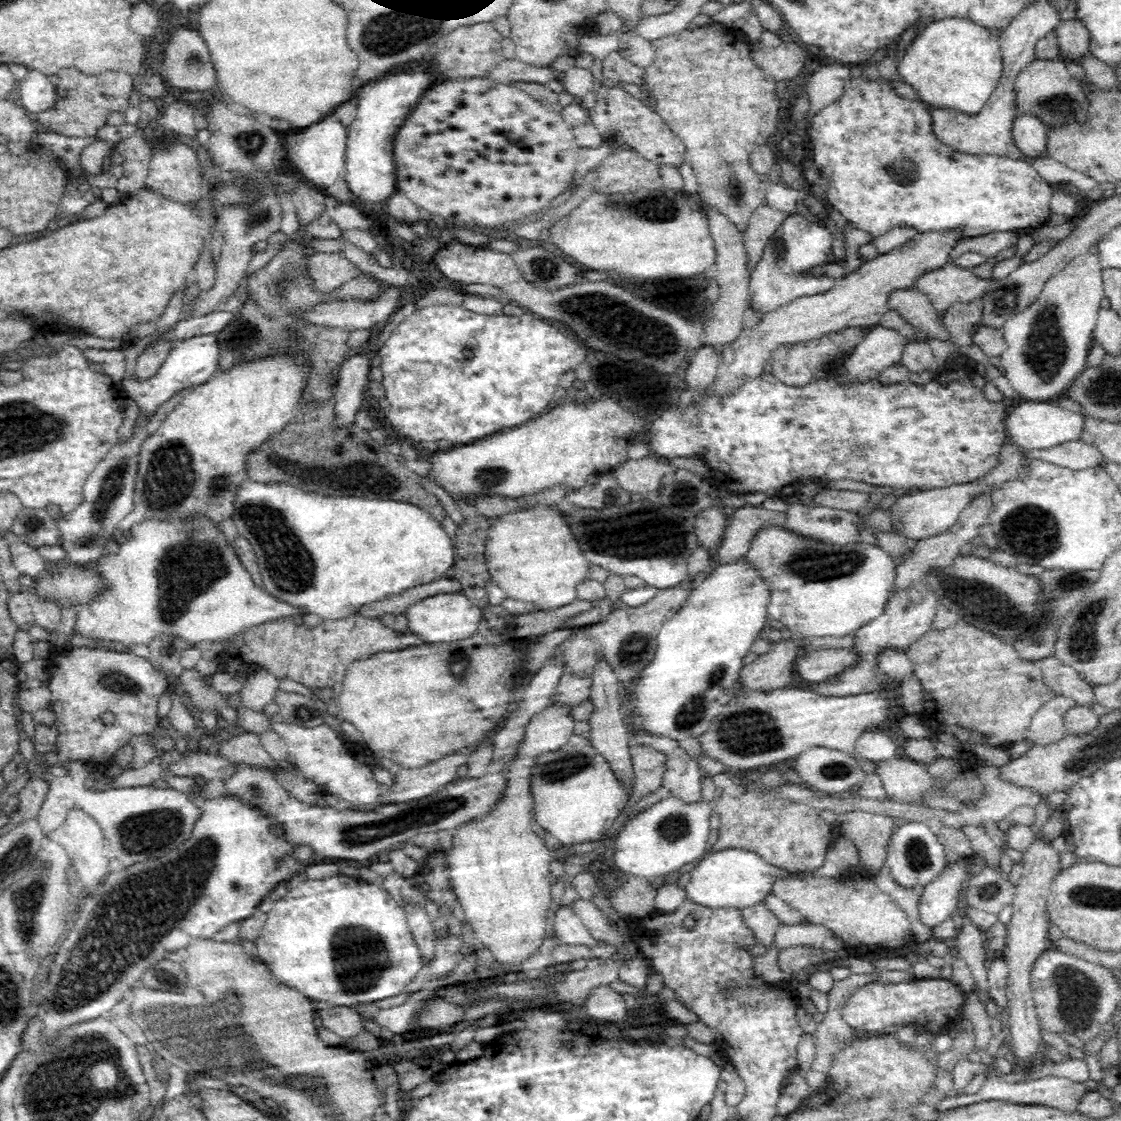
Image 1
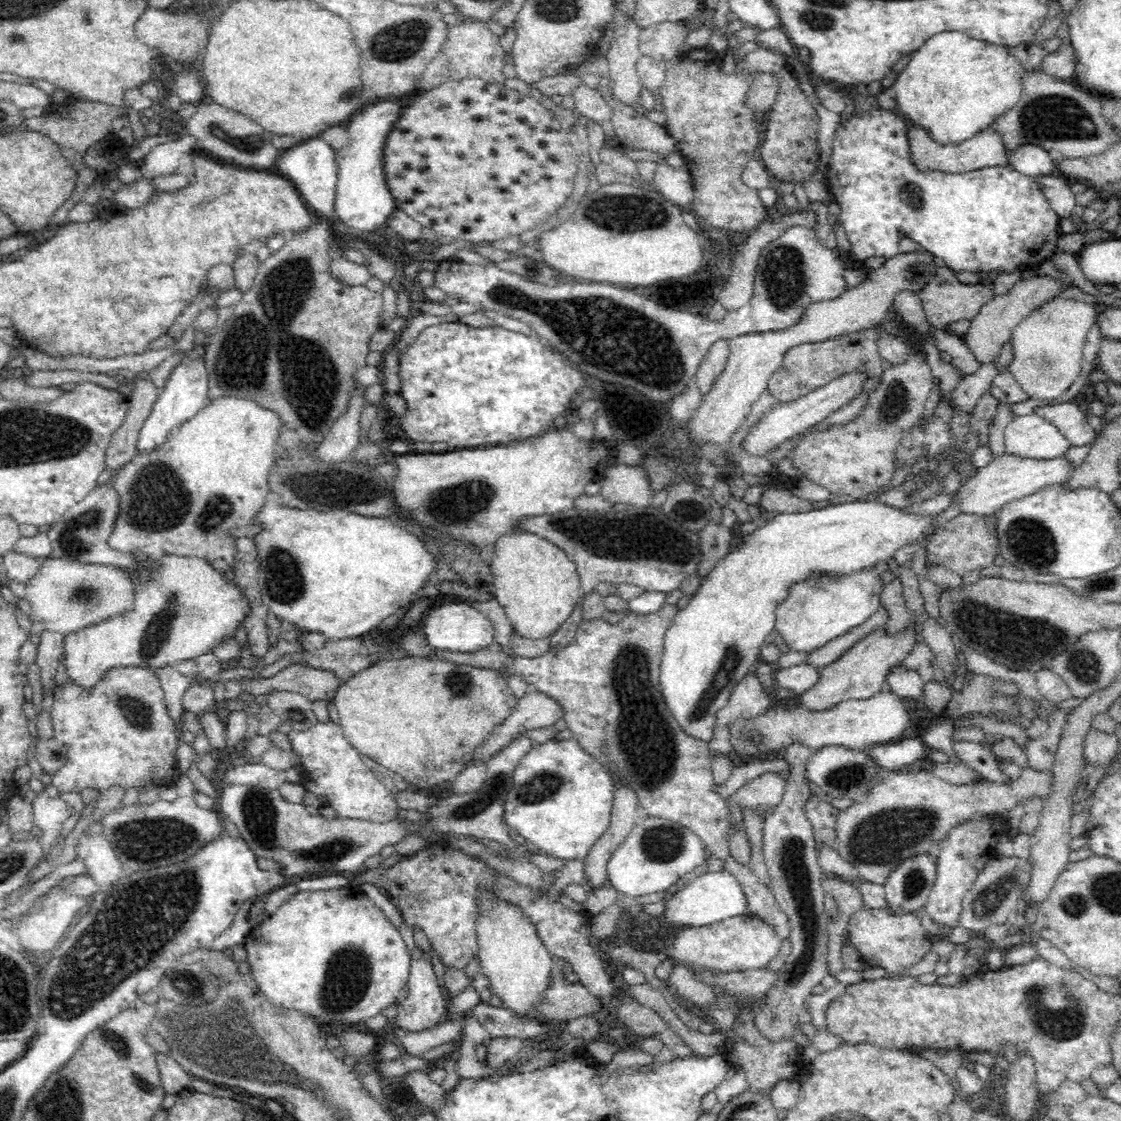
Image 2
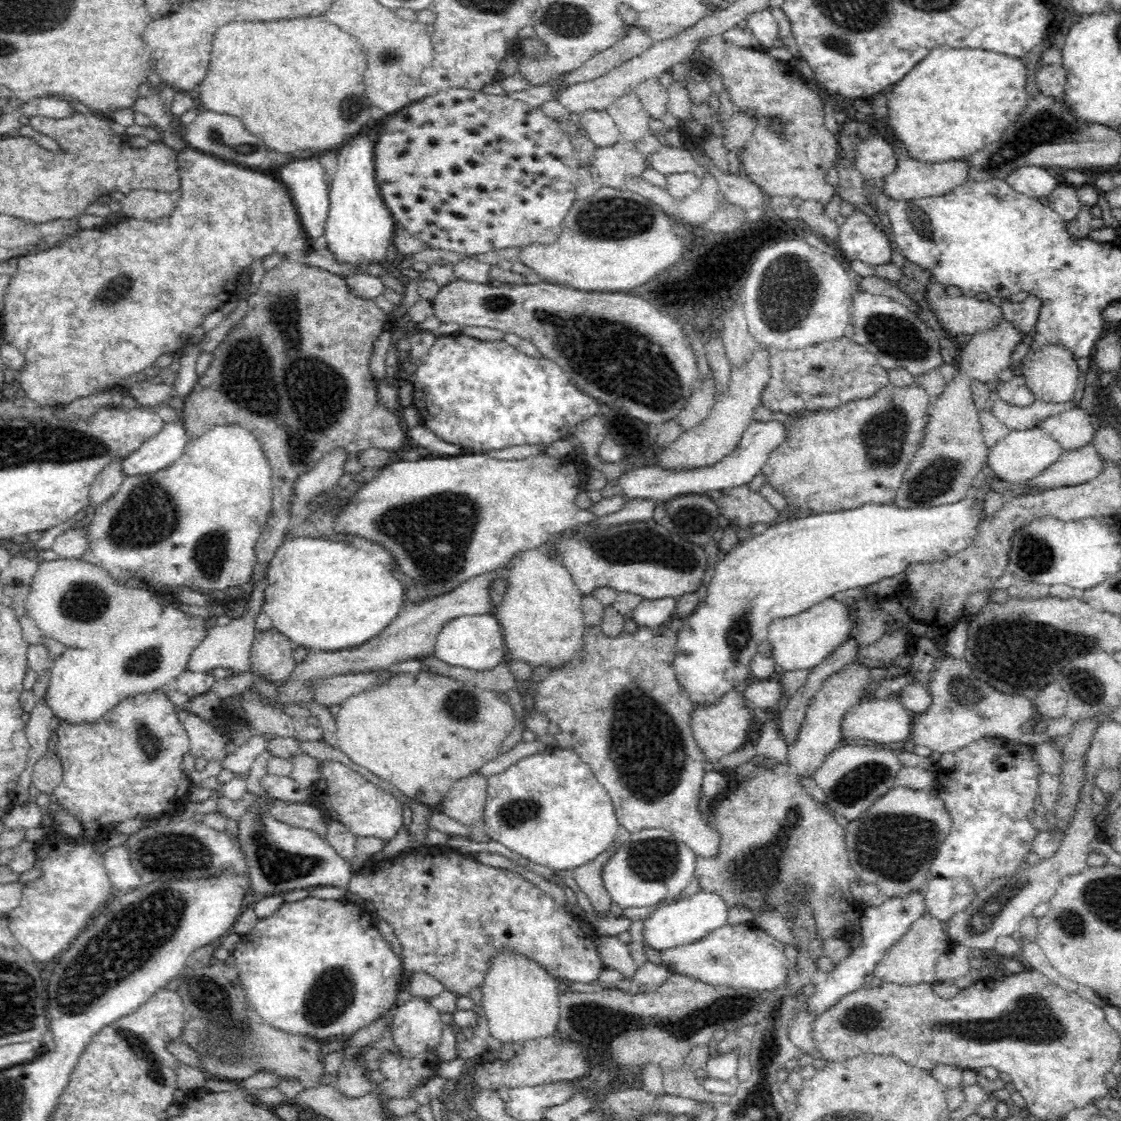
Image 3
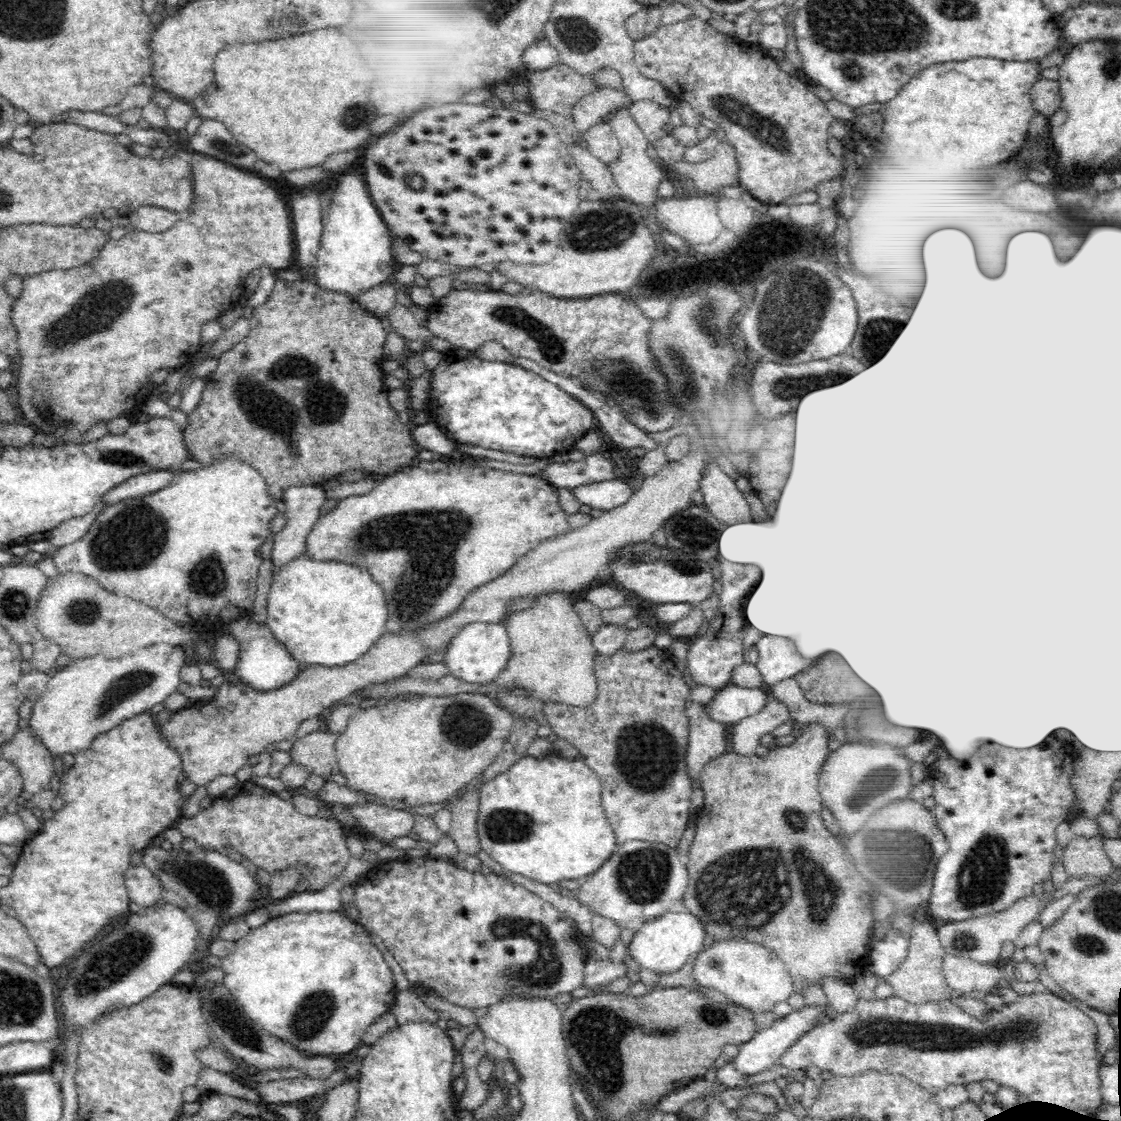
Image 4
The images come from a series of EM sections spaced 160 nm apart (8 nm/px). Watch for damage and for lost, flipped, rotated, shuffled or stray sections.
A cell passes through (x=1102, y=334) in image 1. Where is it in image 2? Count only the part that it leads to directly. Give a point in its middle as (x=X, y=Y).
(x=1115, y=358)

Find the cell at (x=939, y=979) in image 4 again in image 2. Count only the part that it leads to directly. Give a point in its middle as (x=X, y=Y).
(x=894, y=941)

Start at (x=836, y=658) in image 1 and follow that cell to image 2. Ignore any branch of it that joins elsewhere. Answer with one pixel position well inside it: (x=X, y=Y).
(x=803, y=677)

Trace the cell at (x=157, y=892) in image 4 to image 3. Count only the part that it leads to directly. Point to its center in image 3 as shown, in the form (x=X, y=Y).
(x=116, y=863)

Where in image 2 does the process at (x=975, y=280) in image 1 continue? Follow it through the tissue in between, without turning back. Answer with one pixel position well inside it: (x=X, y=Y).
(x=947, y=300)

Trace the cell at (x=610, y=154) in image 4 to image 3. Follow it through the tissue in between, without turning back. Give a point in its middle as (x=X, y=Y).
(x=603, y=131)

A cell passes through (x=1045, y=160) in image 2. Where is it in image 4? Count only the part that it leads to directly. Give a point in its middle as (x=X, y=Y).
(x=1025, y=194)

